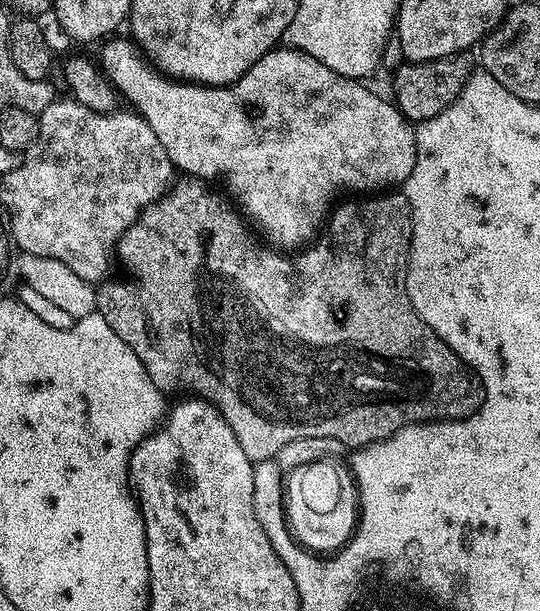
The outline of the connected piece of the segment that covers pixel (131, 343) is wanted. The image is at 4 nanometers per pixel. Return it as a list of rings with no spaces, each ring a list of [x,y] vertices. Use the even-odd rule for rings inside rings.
[[[191,175],[183,179],[185,181],[177,180],[163,197],[147,205],[140,212],[140,217],[116,242],[115,256],[118,261],[120,257],[125,271],[140,285],[127,285],[124,281],[108,279],[96,289],[96,312],[104,316],[110,327],[114,327],[118,339],[122,339],[122,343],[126,343],[134,355],[142,359],[142,367],[146,367],[154,387],[158,387],[161,393],[184,393],[180,395],[209,401],[222,415],[222,419],[230,423],[230,431],[234,431],[238,443],[242,443],[242,451],[246,451],[253,463],[273,460],[286,443],[306,435],[322,435],[340,440],[345,447],[359,447],[381,441],[408,425],[441,419],[459,421],[480,410],[480,404],[484,401],[484,386],[480,384],[480,378],[420,318],[418,311],[414,311],[414,303],[410,303],[410,295],[406,291],[406,271],[408,252],[412,246],[412,208],[403,192],[388,191],[367,199],[348,199],[345,205],[337,204],[330,214],[332,249],[328,245],[320,245],[317,249],[308,247],[296,255],[301,257],[291,261],[287,252],[265,243],[244,226],[245,218],[237,212],[227,196],[219,197],[211,184]]]

